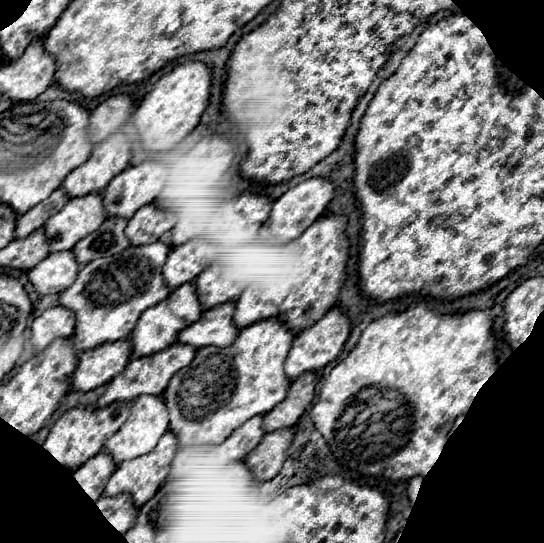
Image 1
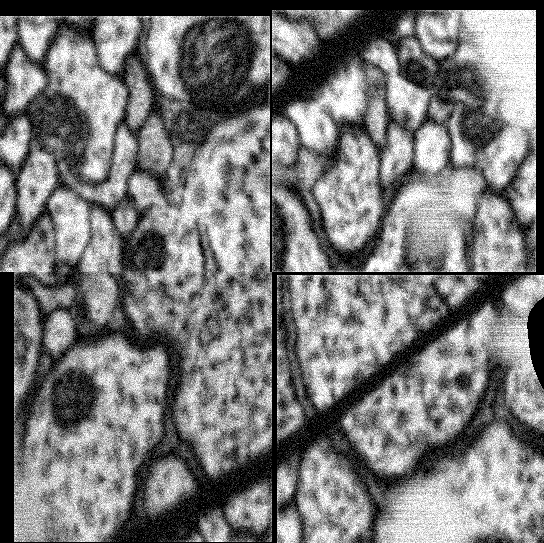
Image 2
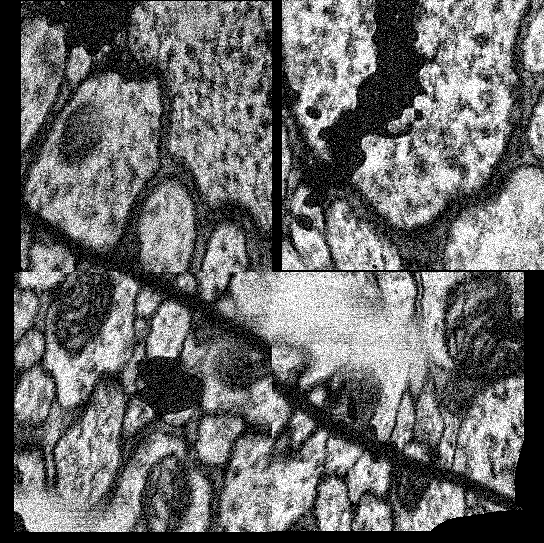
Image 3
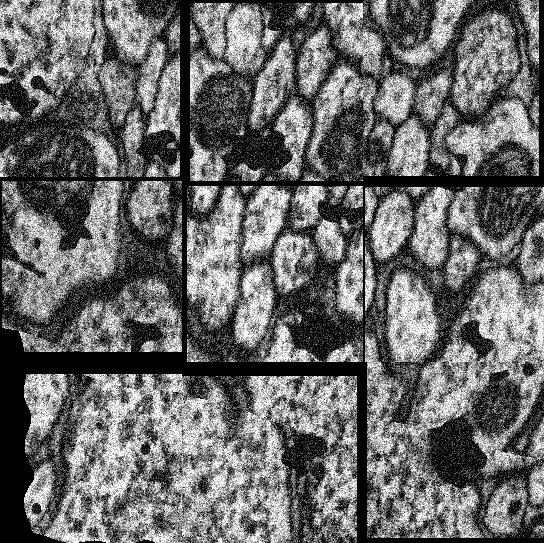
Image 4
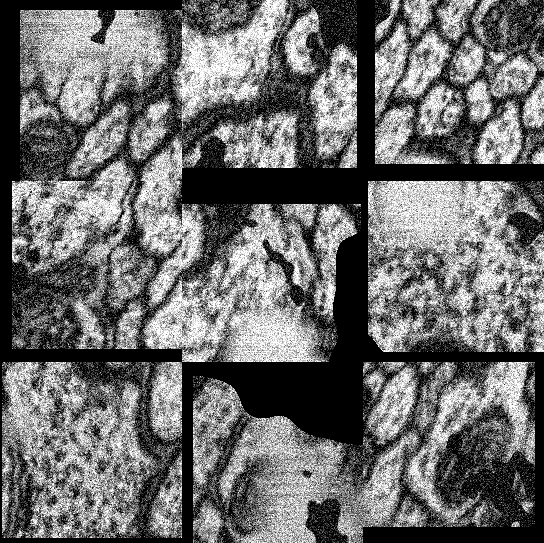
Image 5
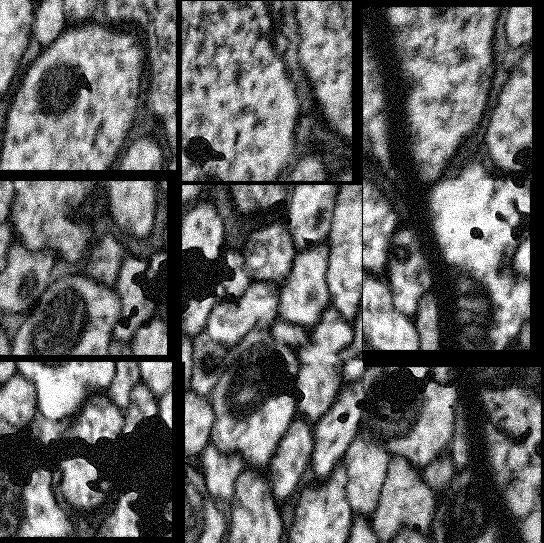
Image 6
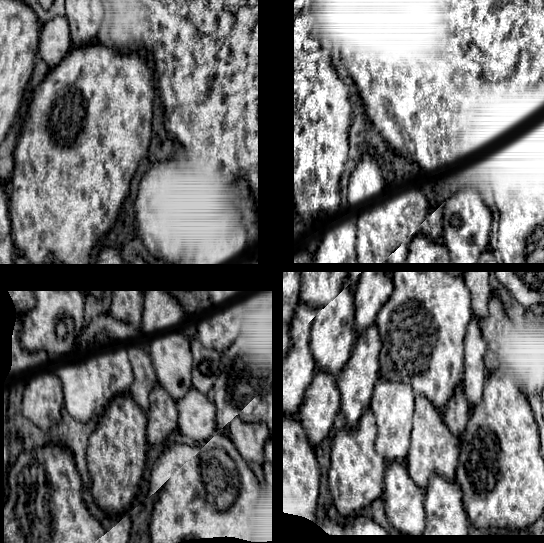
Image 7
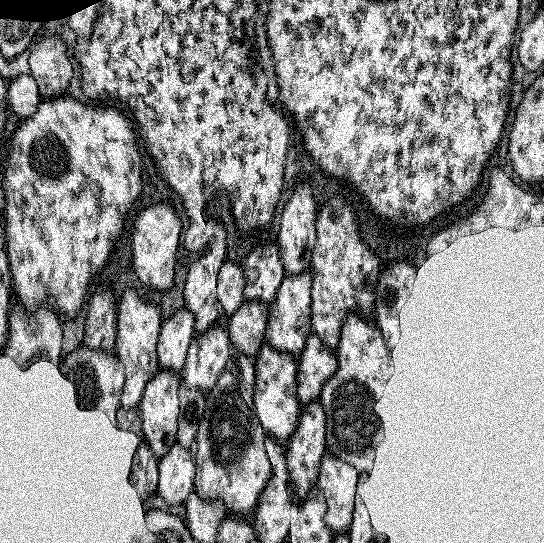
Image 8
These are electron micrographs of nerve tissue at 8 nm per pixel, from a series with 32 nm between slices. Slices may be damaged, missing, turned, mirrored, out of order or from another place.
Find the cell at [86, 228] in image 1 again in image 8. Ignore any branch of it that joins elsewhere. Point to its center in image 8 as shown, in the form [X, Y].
[160, 408]

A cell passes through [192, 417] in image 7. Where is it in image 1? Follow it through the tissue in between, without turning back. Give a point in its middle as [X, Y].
[55, 274]

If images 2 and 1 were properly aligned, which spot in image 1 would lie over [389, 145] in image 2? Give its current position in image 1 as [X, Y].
[25, 241]

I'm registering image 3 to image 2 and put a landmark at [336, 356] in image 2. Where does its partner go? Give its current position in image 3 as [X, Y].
[329, 77]

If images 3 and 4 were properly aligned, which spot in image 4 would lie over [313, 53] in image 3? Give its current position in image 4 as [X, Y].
[265, 488]

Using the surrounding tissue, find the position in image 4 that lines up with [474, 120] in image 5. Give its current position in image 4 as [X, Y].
[329, 262]

